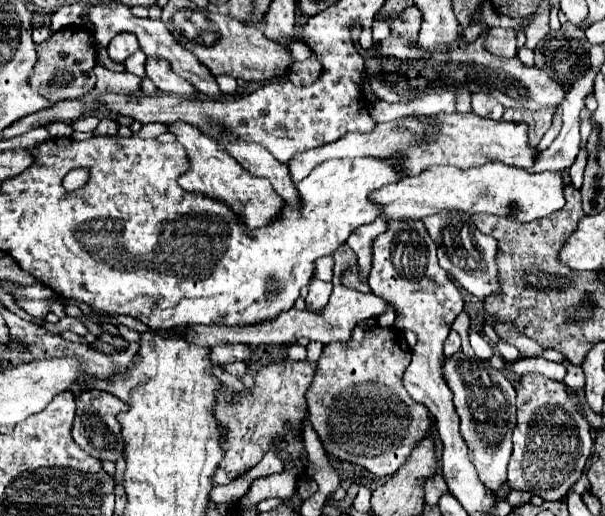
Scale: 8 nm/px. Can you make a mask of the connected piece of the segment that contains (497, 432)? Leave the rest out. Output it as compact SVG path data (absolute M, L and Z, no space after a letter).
M462 351L452 357L446 357L444 377L454 393L454 407L460 417L460 433L466 441L470 461L474 463L484 487L498 491L506 483L506 465L512 449L516 409L514 385L504 377L502 371L494 369L488 361L468 357Z

